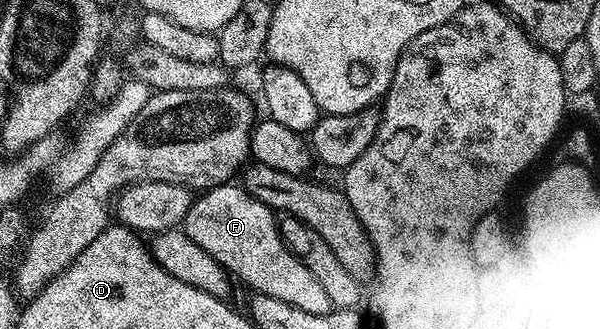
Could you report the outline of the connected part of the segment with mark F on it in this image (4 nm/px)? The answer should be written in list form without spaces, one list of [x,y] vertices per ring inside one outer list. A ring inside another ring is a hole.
[[[237,184],[216,185],[205,190],[188,211],[184,228],[192,243],[204,247],[212,259],[226,268],[227,274],[234,276],[235,273],[250,291],[300,307],[300,311],[305,313],[331,312],[332,306],[328,295],[324,295],[324,287],[316,283],[312,271],[292,256],[283,243],[275,210],[260,203]]]

